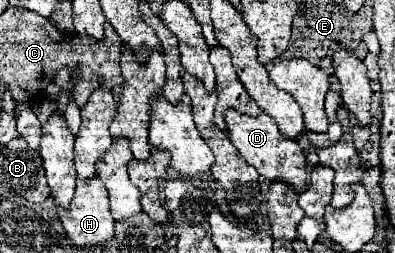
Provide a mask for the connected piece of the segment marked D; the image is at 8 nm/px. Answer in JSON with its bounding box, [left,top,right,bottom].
[224,109,308,193]

